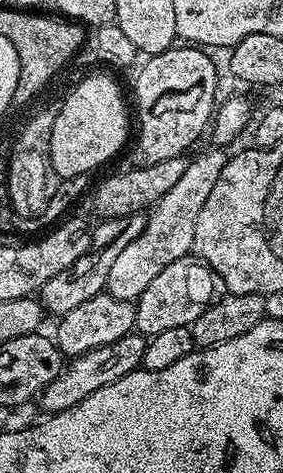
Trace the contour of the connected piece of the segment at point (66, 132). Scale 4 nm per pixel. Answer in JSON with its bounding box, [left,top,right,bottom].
[49,73,129,177]

